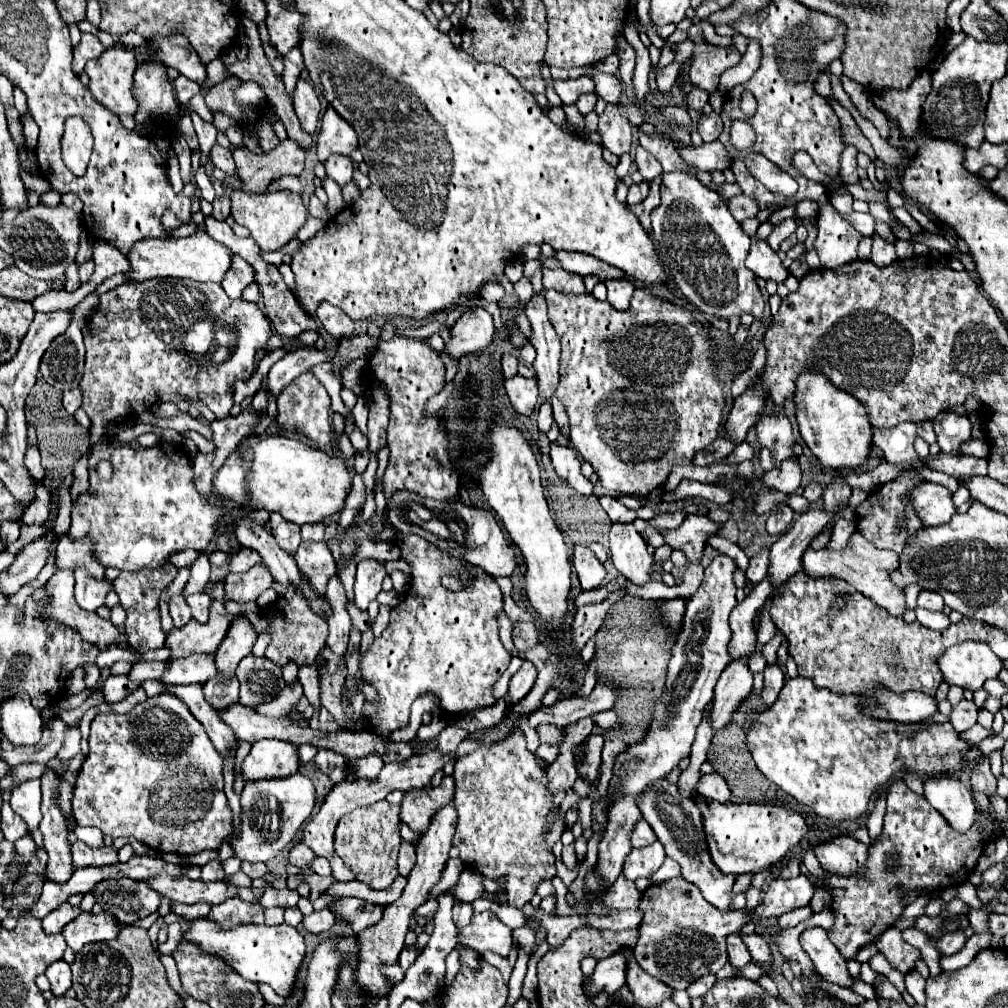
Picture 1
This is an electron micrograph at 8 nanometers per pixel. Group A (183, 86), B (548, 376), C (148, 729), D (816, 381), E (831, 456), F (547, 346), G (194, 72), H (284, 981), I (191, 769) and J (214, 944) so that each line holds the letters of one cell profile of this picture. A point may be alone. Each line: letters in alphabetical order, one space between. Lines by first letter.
A
B F
C I
D E
G
H J

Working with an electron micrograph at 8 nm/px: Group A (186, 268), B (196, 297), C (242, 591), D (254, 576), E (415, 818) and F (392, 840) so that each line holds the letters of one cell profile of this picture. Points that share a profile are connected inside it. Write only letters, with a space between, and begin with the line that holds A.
A
B
C D
E
F

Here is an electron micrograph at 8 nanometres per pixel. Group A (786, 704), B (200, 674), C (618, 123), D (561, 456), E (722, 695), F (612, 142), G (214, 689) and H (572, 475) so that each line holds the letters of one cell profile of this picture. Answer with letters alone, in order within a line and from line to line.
A
B
C F
D H
E
G

